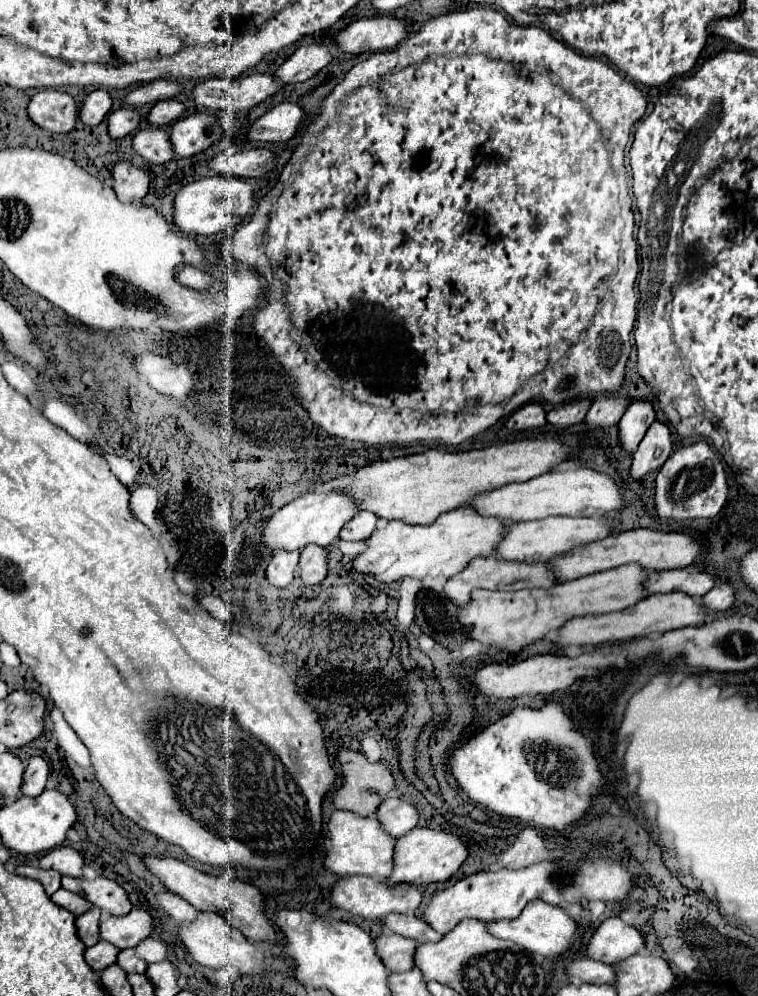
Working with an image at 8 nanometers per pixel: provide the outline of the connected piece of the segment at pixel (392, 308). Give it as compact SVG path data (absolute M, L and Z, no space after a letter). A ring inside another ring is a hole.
M484 7L438 15L426 21L416 33L408 35L408 39L398 43L394 49L372 53L366 61L352 67L346 73L346 77L334 87L334 91L320 103L320 109L312 119L314 123L310 121L306 125L302 141L298 143L290 161L284 166L278 183L258 200L258 206L252 213L250 221L242 225L232 237L224 239L219 250L221 259L218 267L222 269L222 273L226 273L226 266L231 268L231 263L238 261L260 272L263 280L266 280L263 283L268 288L266 289L268 301L254 309L252 329L258 337L266 341L274 359L294 379L294 397L308 411L310 419L334 437L362 441L369 446L439 441L455 447L462 441L474 437L476 433L488 429L498 419L508 417L518 407L530 401L540 401L556 407L582 397L616 393L624 383L624 367L632 349L630 333L636 321L636 303L638 303L637 243L632 237L634 215L631 209L629 180L624 166L624 149L628 145L634 123L642 119L646 107L648 103L640 93L640 89L622 73L614 71L612 67L604 65L598 59L576 53L570 45L554 39L542 27L512 25L506 21L502 13ZM432 55L460 55L460 57L426 59ZM420 411L458 415L420 415Z

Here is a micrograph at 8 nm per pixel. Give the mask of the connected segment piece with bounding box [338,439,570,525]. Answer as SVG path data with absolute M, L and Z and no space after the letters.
M522 439L460 453L428 449L418 455L376 461L356 469L354 475L350 475L348 481L338 489L344 495L350 495L350 499L358 503L360 511L372 511L378 515L378 519L398 519L410 525L428 525L434 523L440 513L466 505L478 493L498 489L508 483L528 481L550 471L550 467L564 461L568 453L570 449L554 439Z

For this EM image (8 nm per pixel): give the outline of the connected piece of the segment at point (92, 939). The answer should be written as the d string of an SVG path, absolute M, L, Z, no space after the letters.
M92 907L90 911L76 917L76 931L78 931L80 941L86 947L98 943L98 939L100 939L100 935L98 935L98 919L100 919L100 909L98 907Z

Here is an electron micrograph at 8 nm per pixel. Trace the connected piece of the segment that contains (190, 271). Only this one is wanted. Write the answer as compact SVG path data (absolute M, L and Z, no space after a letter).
M184 267L184 269L178 273L178 279L180 279L180 283L182 283L184 287L200 289L200 291L208 289L208 287L214 283L212 275L206 273L206 271L202 271L202 269L198 269L198 267Z

